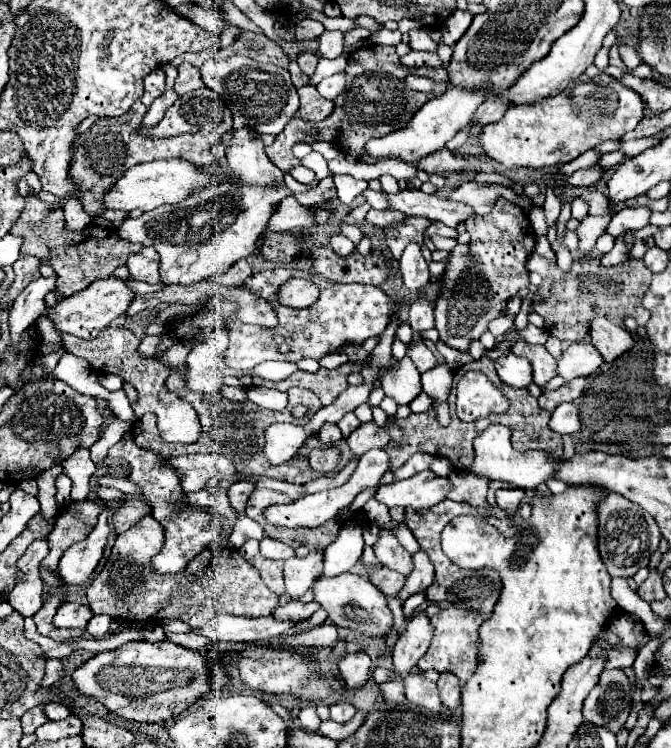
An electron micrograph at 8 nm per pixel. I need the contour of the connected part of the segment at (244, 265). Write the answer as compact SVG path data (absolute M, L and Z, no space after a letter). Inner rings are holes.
M240 260L238 264L234 264L234 268L230 268L228 274L222 276L222 284L226 284L226 286L242 286L250 276L252 276L252 268L250 268L248 260Z

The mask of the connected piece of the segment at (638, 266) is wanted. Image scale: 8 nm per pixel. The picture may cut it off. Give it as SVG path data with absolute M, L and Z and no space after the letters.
M534 252L528 258L526 268L529 272L536 272L542 277L552 279L552 292L548 298L541 298L538 292L534 294L533 309L544 316L546 331L562 342L582 342L588 336L590 320L594 320L596 316L610 316L616 320L634 316L640 326L644 326L650 318L646 308L640 306L642 296L652 280L652 272L644 266L642 260L632 258L624 264L604 268L600 264L600 258L582 256L574 260L570 270L564 274L560 272L556 263Z

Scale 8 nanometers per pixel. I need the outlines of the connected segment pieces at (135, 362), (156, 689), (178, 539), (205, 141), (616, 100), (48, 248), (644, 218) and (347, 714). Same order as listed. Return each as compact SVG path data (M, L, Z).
M108 326L104 328L104 332L94 338L94 340L83 340L82 338L76 338L72 334L62 334L62 340L64 340L64 348L74 354L74 356L80 356L84 360L88 360L88 364L96 370L96 372L110 372L110 374L116 374L120 376L122 380L128 380L128 382L136 389L138 394L137 403L132 405L132 410L136 414L136 418L142 418L142 414L146 412L154 412L158 416L158 428L160 428L160 436L166 440L166 442L180 442L180 444L190 444L190 442L196 442L198 436L200 436L200 422L198 422L198 416L194 412L194 408L184 402L182 398L178 398L176 394L168 392L164 388L164 380L170 376L170 368L160 364L160 362L154 362L154 360L144 360L136 354L136 348L140 344L140 340L128 330L128 328L122 328L122 326Z
M128 642L122 650L100 652L74 670L74 684L84 696L100 700L110 712L136 722L164 722L180 716L200 696L212 688L212 668L208 658L196 650L162 642Z
M122 438L120 442L116 442L108 456L114 458L122 458L130 464L130 474L128 480L134 482L140 488L140 496L146 498L152 506L152 516L162 524L164 528L164 548L158 556L154 556L152 566L156 568L158 574L176 574L182 568L186 568L186 564L206 546L220 544L222 534L222 519L196 510L196 508L188 508L186 504L186 494L182 492L182 474L178 470L174 470L172 466L166 464L166 458L152 452L152 450L144 450L140 448L134 438Z
M154 70L144 80L144 92L128 110L126 114L118 118L104 118L96 122L88 132L80 134L76 140L76 152L70 166L70 176L74 184L78 184L78 198L84 204L84 210L88 214L104 212L106 206L102 204L104 192L108 192L116 180L124 176L124 172L140 162L150 162L158 158L184 158L194 164L210 166L214 162L214 156L210 148L220 140L218 132L206 132L206 134L184 134L184 136L168 136L168 138L152 138L138 134L138 126L144 118L144 112L150 108L152 100L156 100L164 92L164 72Z
M582 74L580 78L574 80L574 86L568 86L558 96L538 100L534 104L514 106L504 114L502 120L486 124L482 128L482 134L478 136L478 144L488 158L504 164L506 168L534 168L534 170L552 168L556 164L572 162L586 150L596 148L606 140L620 140L622 134L638 126L642 116L644 116L644 102L642 96L638 96L638 92L622 86L618 80L606 74L600 74L596 78L588 78L586 74Z
M32 196L32 202L26 200L26 208L20 214L18 222L12 228L12 234L24 236L22 254L34 254L54 266L58 274L58 290L60 298L74 296L76 292L88 288L92 282L112 276L112 272L122 266L132 252L138 252L142 246L122 240L114 228L100 228L100 226L86 226L80 232L66 232L64 230L64 214L60 208L46 204Z
M636 206L636 208L622 208L616 212L608 224L608 234L620 236L624 230L640 230L648 224L652 210L648 206Z
M336 702L330 706L330 718L334 722L348 722L356 714L356 708L348 702Z

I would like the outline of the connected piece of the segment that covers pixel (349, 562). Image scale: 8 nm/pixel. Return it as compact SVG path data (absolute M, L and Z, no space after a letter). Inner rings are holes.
M346 522L338 538L324 550L324 576L338 576L348 572L362 556L364 540L362 526L356 522Z

